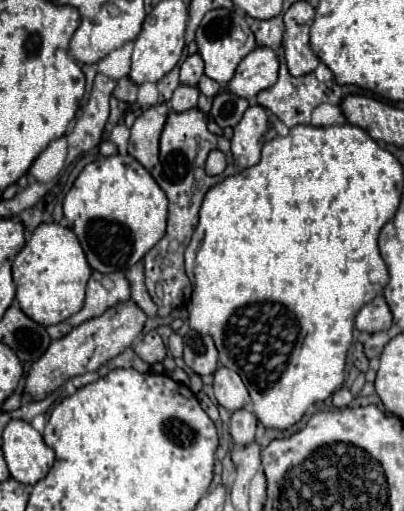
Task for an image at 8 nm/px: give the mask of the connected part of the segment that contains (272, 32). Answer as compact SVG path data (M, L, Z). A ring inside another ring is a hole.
M281 16L269 18L269 20L253 20L253 18L247 18L247 20L249 20L251 32L255 34L257 46L267 46L273 50L277 50L281 46L281 38L285 32Z

